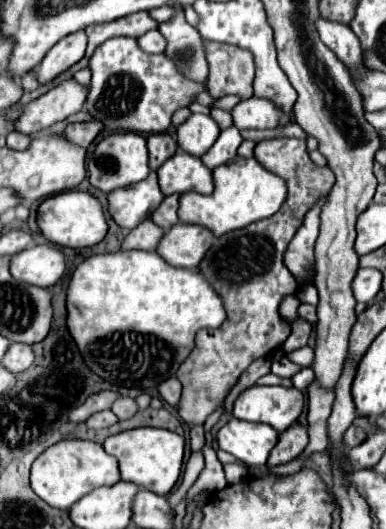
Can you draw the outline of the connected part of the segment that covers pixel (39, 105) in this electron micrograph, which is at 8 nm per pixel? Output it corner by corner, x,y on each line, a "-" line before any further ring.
66,79
60,85
46,91
42,97
30,101
24,115
16,121
16,131
30,135
56,121
64,121
78,113
88,97
88,87
80,85
76,79

